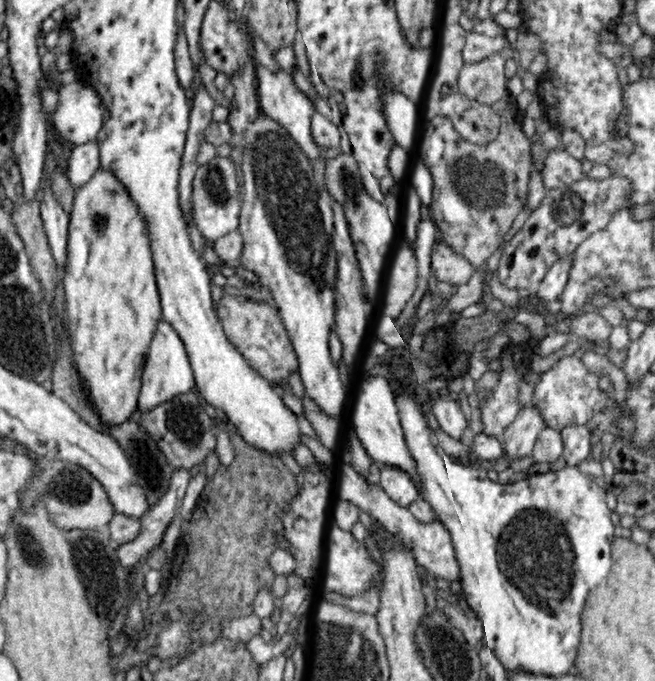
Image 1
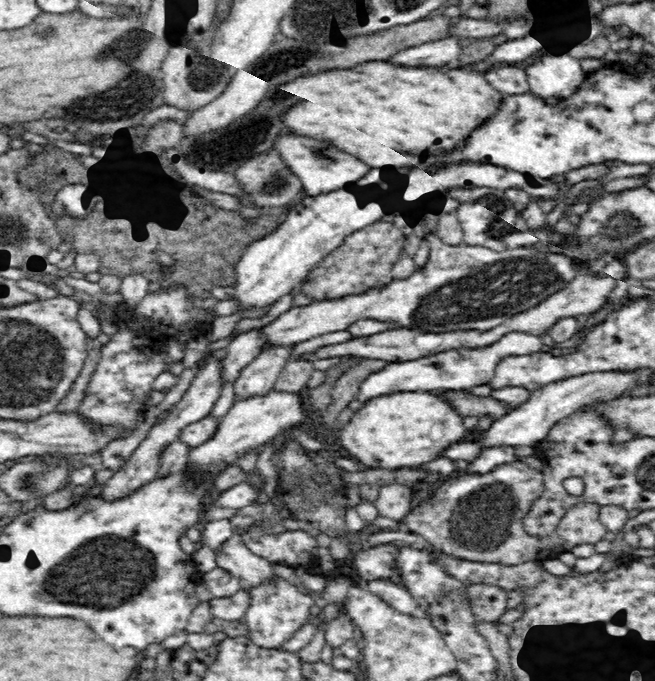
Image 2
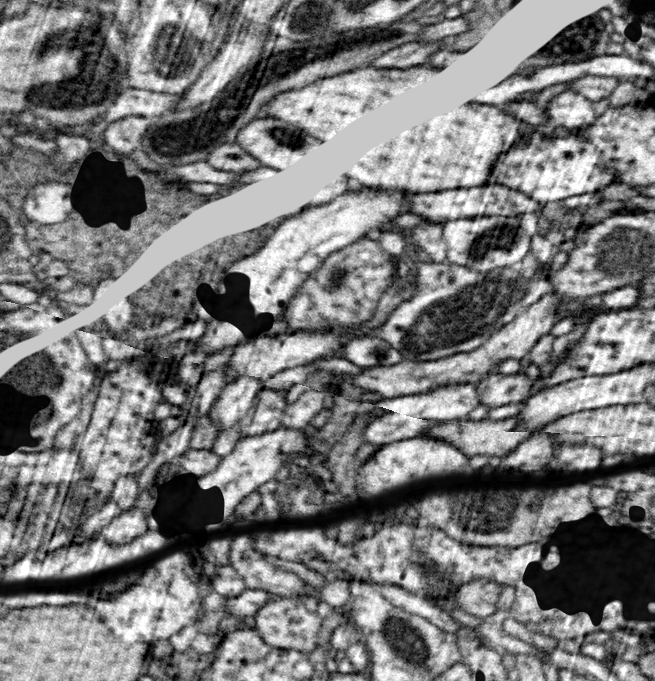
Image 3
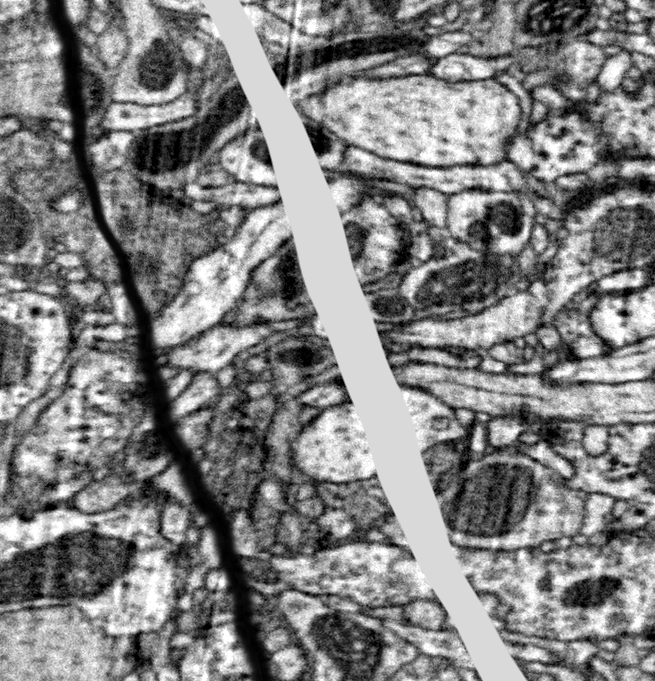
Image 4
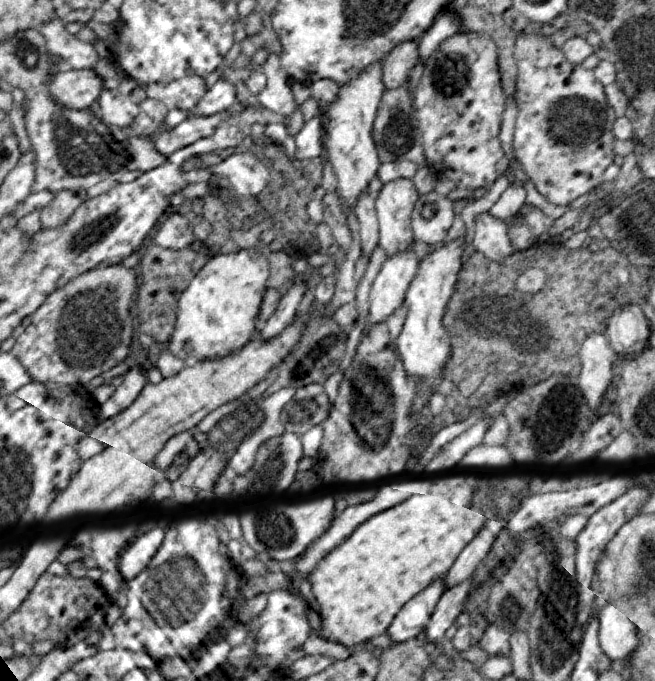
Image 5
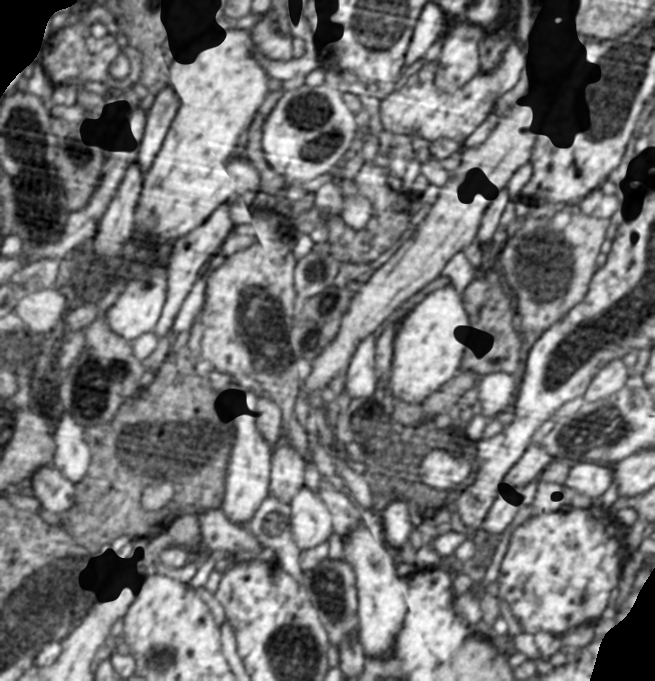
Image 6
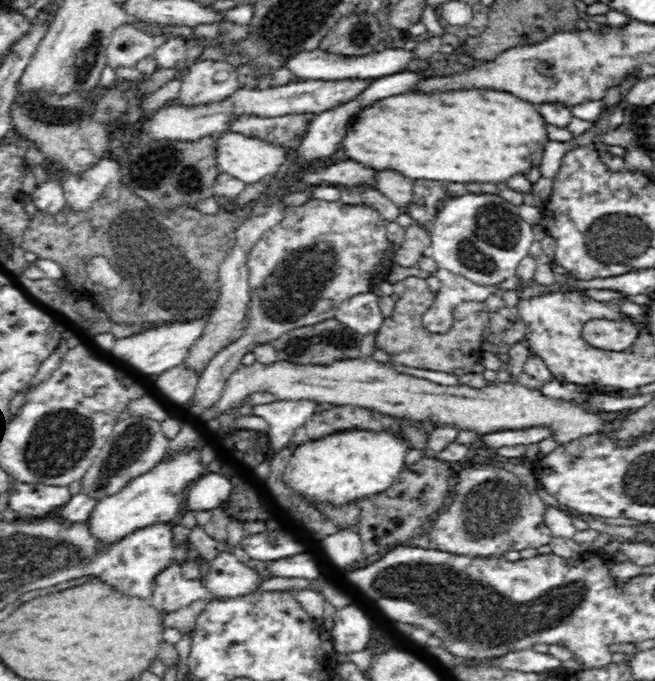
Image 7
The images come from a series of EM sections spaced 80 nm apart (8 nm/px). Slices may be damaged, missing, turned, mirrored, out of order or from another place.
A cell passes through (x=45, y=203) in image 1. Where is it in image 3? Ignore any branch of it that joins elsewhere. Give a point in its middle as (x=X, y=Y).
(x=409, y=54)

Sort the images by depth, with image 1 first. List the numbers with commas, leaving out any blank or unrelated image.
1, 2, 3, 4, 5, 6, 7

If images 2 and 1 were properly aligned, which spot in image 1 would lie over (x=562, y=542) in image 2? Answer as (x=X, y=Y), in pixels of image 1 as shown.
(x=504, y=105)

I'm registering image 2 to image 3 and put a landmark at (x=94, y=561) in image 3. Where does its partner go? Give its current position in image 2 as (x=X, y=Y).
(x=82, y=526)

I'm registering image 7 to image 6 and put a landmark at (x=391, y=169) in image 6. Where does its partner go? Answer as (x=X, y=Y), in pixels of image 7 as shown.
(x=491, y=328)

